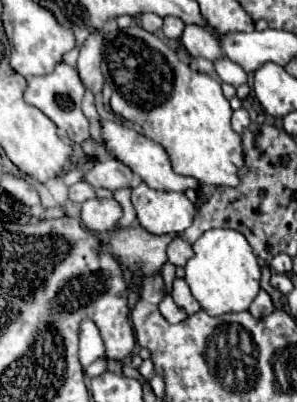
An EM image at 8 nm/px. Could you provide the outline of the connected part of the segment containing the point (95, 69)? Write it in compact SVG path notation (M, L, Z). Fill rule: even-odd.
M95 32L91 34L83 48L81 48L81 54L79 54L79 60L77 60L77 70L79 70L79 76L85 84L85 88L89 88L95 96L101 94L101 88L103 88L103 74L101 74L101 42L103 42L103 34L101 32Z

